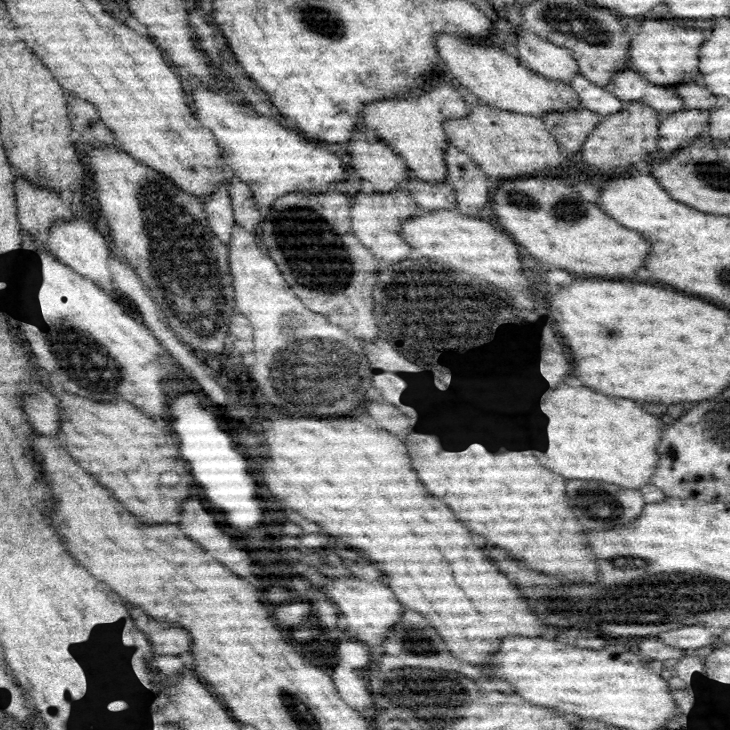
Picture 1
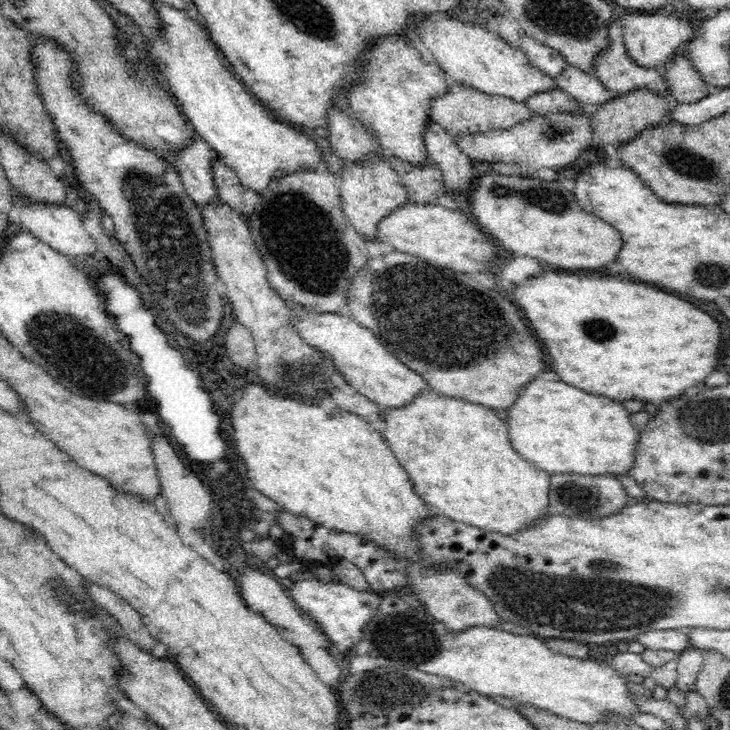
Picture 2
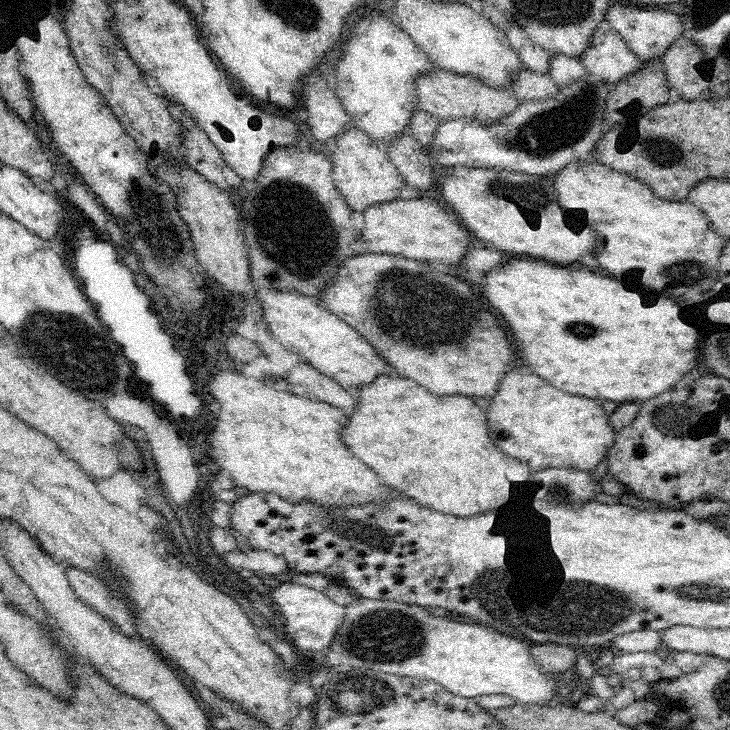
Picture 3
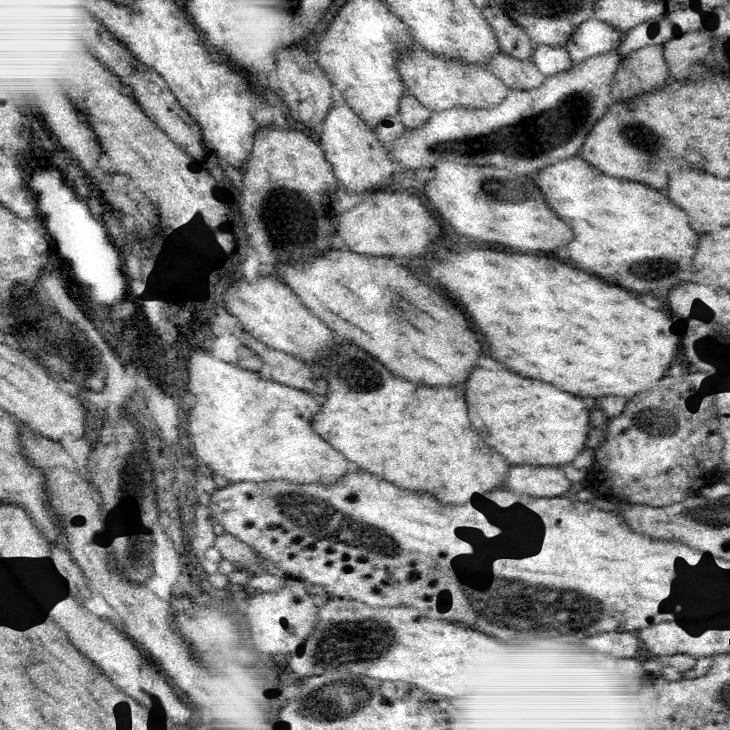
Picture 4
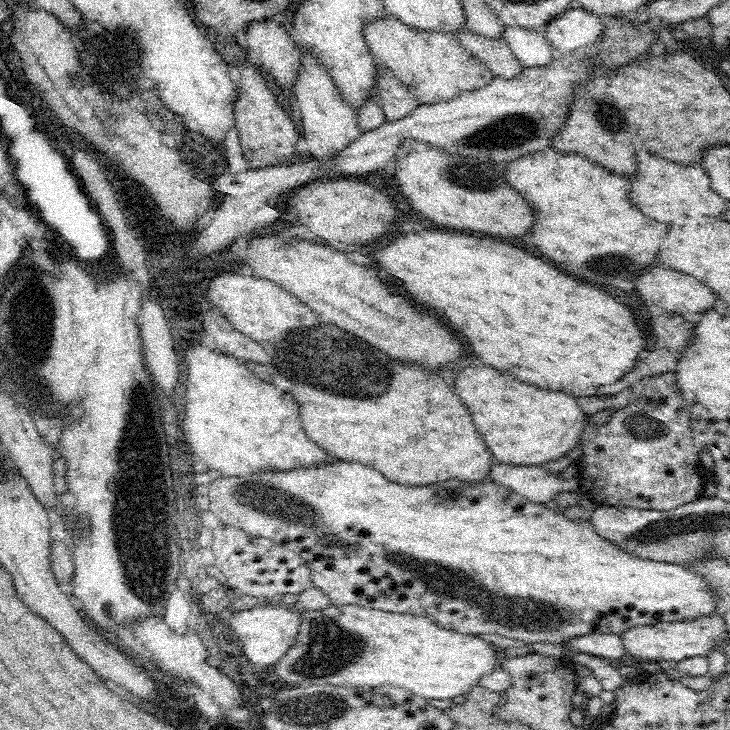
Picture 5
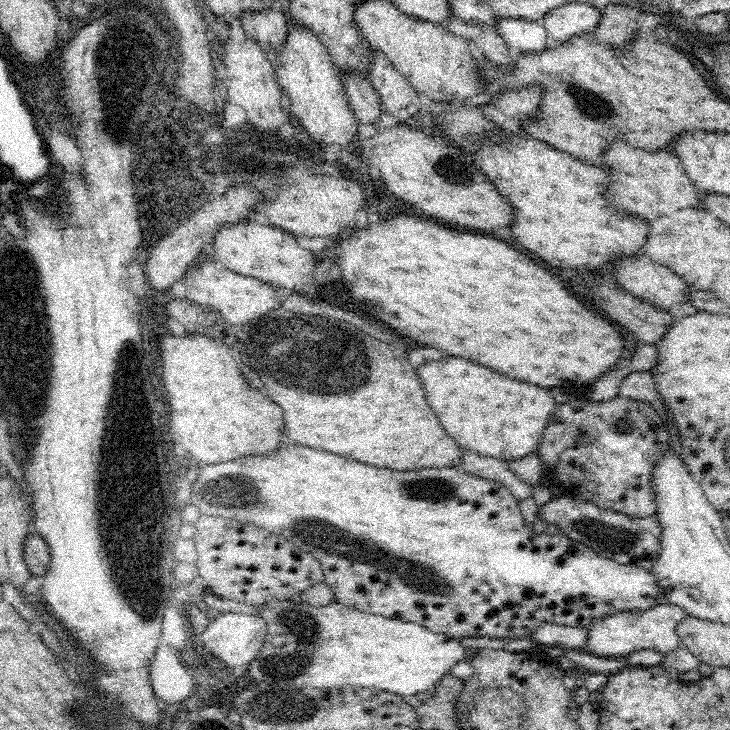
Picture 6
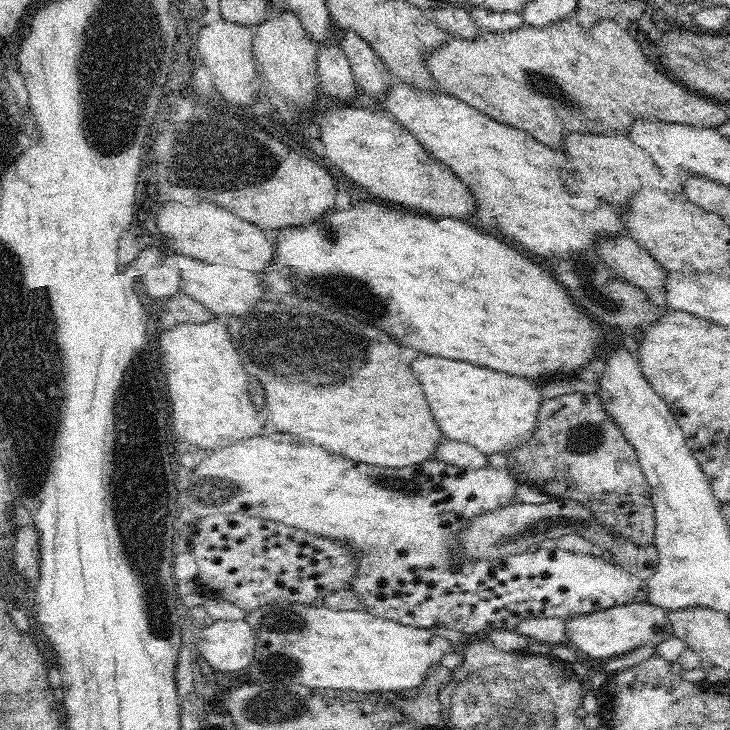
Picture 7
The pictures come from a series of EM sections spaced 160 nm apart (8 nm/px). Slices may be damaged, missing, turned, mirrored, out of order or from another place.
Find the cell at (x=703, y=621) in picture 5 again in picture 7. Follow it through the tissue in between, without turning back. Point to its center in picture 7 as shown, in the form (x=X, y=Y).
(x=604, y=635)

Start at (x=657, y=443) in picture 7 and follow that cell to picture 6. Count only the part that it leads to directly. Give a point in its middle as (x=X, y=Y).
(x=704, y=577)

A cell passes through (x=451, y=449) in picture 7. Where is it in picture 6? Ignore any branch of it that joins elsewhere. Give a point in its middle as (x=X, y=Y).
(x=481, y=467)

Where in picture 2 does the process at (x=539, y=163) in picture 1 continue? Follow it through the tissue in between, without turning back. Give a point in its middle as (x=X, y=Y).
(x=462, y=111)

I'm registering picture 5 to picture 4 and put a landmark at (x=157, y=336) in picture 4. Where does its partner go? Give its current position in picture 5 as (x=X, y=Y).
(x=165, y=340)

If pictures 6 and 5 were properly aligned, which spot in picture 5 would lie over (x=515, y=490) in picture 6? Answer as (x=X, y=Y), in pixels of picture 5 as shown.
(x=523, y=494)

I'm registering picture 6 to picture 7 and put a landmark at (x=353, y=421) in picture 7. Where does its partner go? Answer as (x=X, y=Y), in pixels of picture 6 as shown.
(x=343, y=422)

